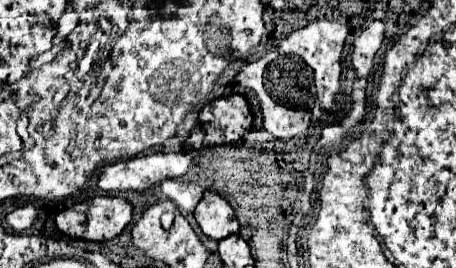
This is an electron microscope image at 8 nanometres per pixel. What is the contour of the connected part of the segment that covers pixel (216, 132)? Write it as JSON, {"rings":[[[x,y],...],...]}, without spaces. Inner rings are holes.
{"rings":[[[231,94],[205,104],[199,112],[199,128],[187,138],[189,146],[219,146],[237,142],[251,130],[253,116],[241,94]]]}

